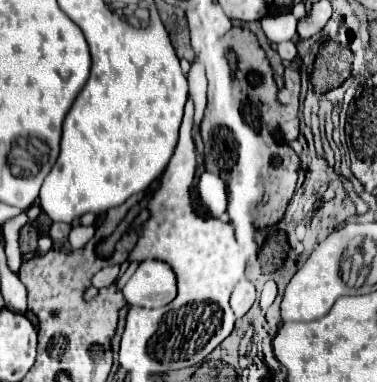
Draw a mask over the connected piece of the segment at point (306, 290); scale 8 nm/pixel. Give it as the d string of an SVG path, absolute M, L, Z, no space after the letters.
M348 224L336 232L332 232L324 242L318 244L318 248L310 254L306 264L294 274L290 284L286 286L284 300L282 300L282 320L284 322L310 322L318 320L328 314L332 304L344 296L350 294L350 288L340 278L340 256L346 244L356 236L356 224Z

